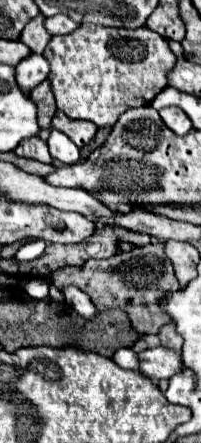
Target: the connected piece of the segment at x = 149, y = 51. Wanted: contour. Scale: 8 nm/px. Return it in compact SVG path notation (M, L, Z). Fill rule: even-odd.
M80 25L74 33L52 37L44 55L50 61L48 79L58 109L70 119L86 119L96 127L112 127L122 111L150 105L152 99L168 87L166 79L170 67L176 63L176 55L170 51L168 41L148 27L126 31L100 25ZM122 49L128 51L124 57L112 53Z

